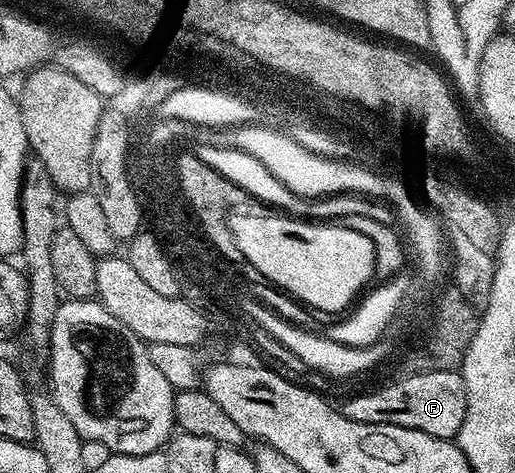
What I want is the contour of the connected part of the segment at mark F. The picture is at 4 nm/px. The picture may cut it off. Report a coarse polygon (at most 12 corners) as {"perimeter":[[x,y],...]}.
{"perimeter":[[456,371],[415,374],[346,401],[358,423],[451,441],[466,419]]}

